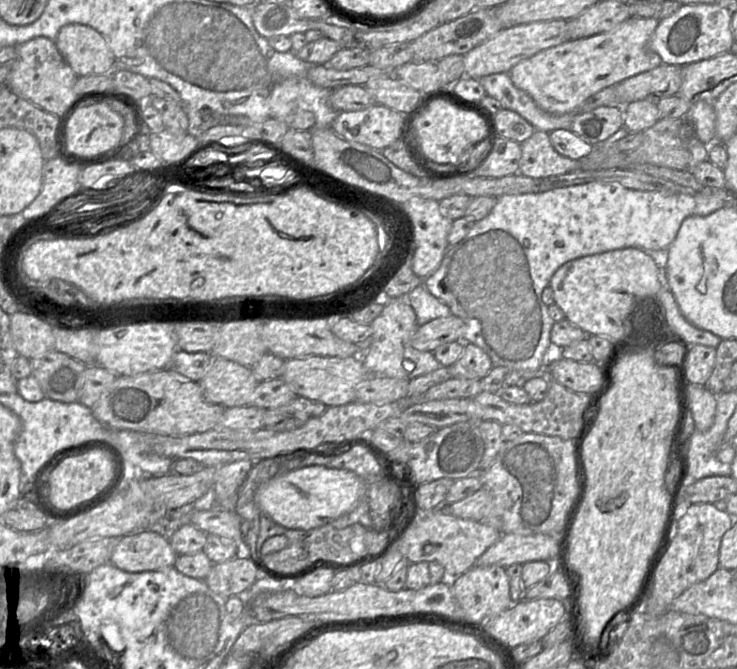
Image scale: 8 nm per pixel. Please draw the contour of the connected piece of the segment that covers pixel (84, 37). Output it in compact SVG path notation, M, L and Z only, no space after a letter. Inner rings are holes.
M67 24L54 41L78 77L110 73L114 69L114 55L105 39L88 25Z

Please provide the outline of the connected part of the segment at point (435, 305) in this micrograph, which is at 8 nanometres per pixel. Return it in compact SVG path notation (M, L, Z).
M423 283L407 294L407 301L416 314L419 326L430 320L451 315L450 308L441 300L433 296Z

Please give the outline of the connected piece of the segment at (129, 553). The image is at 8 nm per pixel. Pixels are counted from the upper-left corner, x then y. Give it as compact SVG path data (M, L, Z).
M145 531L122 537L110 563L125 572L140 573L173 567L177 557L168 537Z

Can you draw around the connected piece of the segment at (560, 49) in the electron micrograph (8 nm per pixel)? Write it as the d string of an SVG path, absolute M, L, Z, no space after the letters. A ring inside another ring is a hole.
M630 17L611 30L568 40L522 60L509 71L510 78L547 113L576 113L584 101L604 88L663 63L650 49L650 40L658 24L659 20L655 18Z

